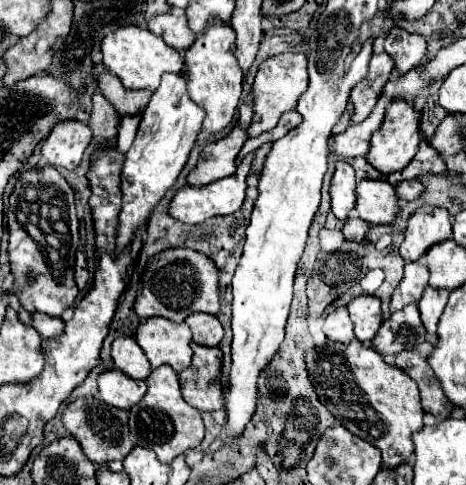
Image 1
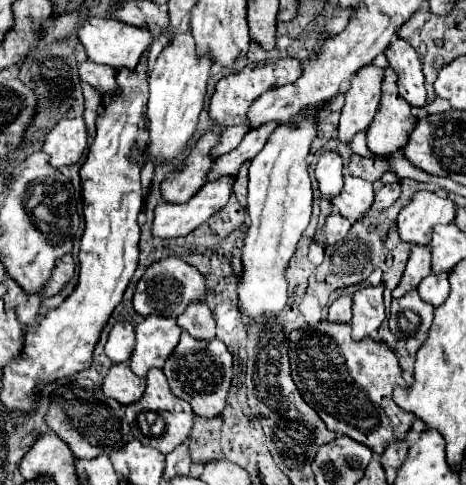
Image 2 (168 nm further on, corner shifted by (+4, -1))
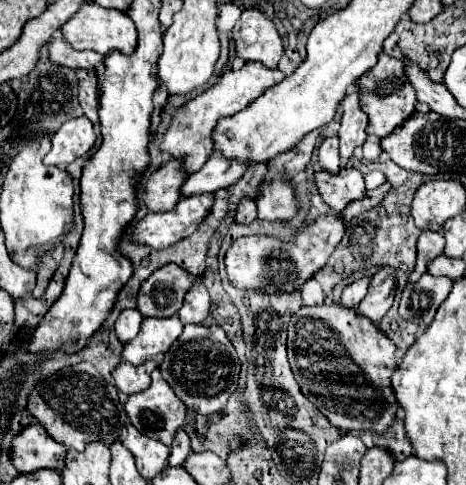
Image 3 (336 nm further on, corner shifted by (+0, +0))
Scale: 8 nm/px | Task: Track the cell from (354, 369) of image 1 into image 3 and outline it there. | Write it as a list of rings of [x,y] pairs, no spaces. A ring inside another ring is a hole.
[[[341,304],[331,306],[313,306],[313,308],[301,308],[293,314],[289,326],[287,326],[287,352],[289,352],[289,364],[295,374],[297,384],[301,386],[301,392],[307,400],[315,404],[315,408],[329,418],[329,422],[345,432],[375,432],[385,434],[387,428],[397,420],[397,400],[391,388],[391,374],[397,370],[397,346],[387,338],[371,320],[357,316],[355,310],[345,308]]]

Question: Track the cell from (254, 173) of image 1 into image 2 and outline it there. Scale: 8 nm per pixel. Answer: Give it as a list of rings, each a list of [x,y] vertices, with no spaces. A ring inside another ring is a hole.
[[[246,161],[245,163],[243,163],[236,176],[235,185],[233,185],[233,193],[237,195],[237,201],[239,201],[239,205],[241,205],[243,209],[247,207],[247,186],[249,167],[250,161]]]

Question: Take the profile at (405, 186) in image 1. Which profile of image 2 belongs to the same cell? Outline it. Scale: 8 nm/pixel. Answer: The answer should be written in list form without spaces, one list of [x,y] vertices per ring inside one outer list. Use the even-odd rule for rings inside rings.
[[[391,183],[391,185],[385,185],[383,189],[379,189],[375,193],[375,201],[371,205],[371,211],[383,211],[387,209],[389,205],[393,205],[401,195],[401,187],[399,183]]]

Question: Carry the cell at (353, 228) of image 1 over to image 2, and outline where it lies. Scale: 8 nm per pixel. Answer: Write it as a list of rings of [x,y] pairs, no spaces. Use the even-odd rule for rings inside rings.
[[[333,213],[333,215],[327,217],[327,221],[321,227],[321,231],[315,235],[315,243],[325,245],[325,247],[327,245],[335,245],[341,235],[347,235],[349,233],[349,229],[351,229],[351,223],[345,217]]]

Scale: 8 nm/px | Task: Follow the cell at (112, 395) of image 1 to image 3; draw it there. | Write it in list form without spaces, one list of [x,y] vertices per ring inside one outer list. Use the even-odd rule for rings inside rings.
[[[121,362],[115,370],[113,370],[113,378],[115,378],[115,386],[119,388],[119,392],[131,396],[137,392],[147,390],[147,386],[151,384],[151,372],[157,368],[155,362],[145,362],[139,366]]]

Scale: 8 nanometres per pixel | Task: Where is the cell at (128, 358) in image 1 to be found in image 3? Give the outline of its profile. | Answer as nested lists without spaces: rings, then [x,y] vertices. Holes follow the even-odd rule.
[[[123,310],[115,322],[115,332],[121,344],[127,344],[129,340],[133,340],[141,328],[143,316],[139,314],[139,310]]]

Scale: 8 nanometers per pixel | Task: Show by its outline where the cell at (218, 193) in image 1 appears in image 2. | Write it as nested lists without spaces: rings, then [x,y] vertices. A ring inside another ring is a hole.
[[[219,179],[219,183],[203,185],[189,201],[181,205],[159,203],[155,207],[155,219],[151,233],[155,237],[183,237],[203,225],[219,207],[227,205],[235,179]]]

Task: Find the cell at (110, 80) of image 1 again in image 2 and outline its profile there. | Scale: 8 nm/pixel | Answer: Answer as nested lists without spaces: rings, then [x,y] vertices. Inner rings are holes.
[[[85,61],[79,65],[79,75],[85,83],[89,83],[95,89],[101,89],[101,93],[105,93],[105,89],[117,91],[115,89],[115,69],[101,65],[101,63],[93,63],[93,61]]]

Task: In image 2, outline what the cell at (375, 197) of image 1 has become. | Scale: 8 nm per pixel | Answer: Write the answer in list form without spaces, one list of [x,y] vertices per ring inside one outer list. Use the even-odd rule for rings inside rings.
[[[345,177],[343,189],[339,195],[331,197],[331,205],[343,215],[343,217],[351,217],[351,219],[359,219],[363,217],[365,211],[369,211],[371,203],[373,203],[373,183],[359,179],[359,177]]]

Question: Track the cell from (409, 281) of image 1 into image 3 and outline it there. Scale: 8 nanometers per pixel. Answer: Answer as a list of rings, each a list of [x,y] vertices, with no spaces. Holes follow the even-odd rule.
[[[421,232],[419,242],[417,242],[417,264],[415,270],[409,276],[409,282],[419,280],[425,272],[431,260],[435,260],[439,254],[443,254],[445,248],[445,238],[439,232]]]

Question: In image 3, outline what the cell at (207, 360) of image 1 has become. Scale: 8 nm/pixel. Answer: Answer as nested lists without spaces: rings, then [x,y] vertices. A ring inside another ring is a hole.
[[[187,324],[175,346],[167,350],[159,368],[181,402],[185,402],[189,410],[195,410],[199,414],[215,414],[215,410],[223,410],[227,398],[237,390],[239,382],[237,352],[225,336],[225,330],[219,326]]]

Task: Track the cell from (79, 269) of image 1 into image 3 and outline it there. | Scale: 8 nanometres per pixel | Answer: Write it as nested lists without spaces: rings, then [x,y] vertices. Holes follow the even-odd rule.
[[[55,246],[51,254],[43,254],[39,258],[39,272],[37,272],[37,286],[33,290],[35,298],[41,298],[47,290],[47,282],[53,278],[59,262],[63,260],[63,246]]]

